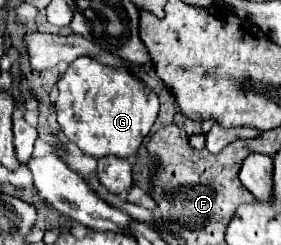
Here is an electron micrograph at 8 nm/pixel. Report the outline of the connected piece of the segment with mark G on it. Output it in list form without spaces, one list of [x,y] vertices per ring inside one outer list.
[[[81,56],[69,64],[65,76],[57,82],[57,90],[55,110],[63,136],[69,142],[73,140],[83,154],[97,160],[101,158],[97,176],[109,192],[117,196],[127,192],[133,184],[131,166],[121,158],[135,156],[143,138],[149,134],[159,112],[157,94],[129,70],[111,68],[87,56]]]

